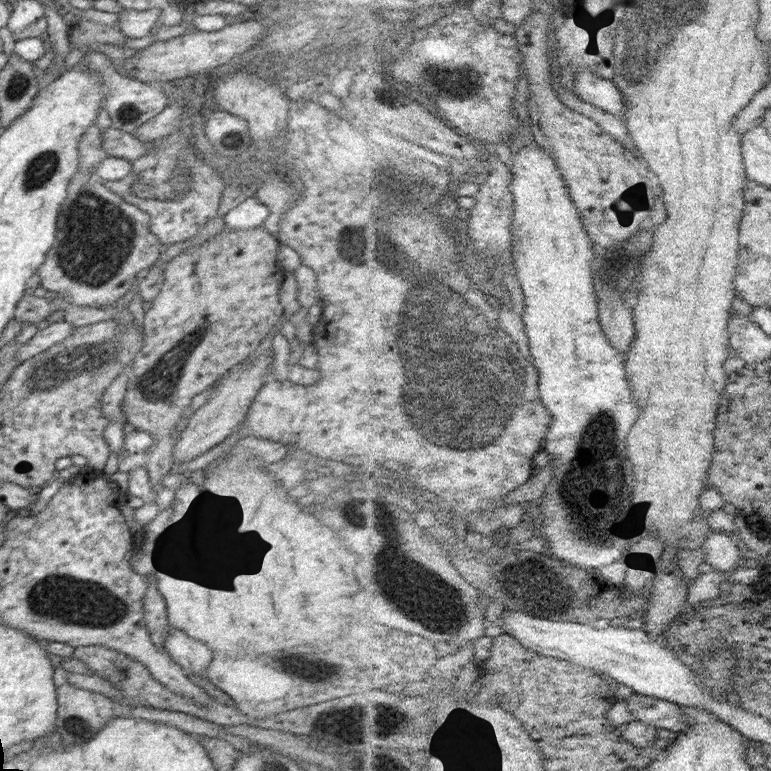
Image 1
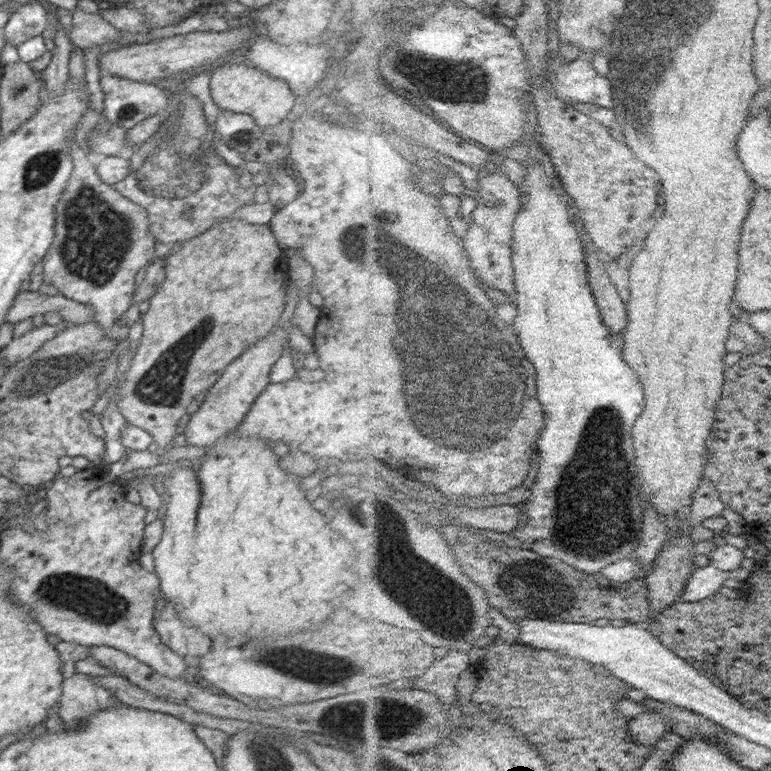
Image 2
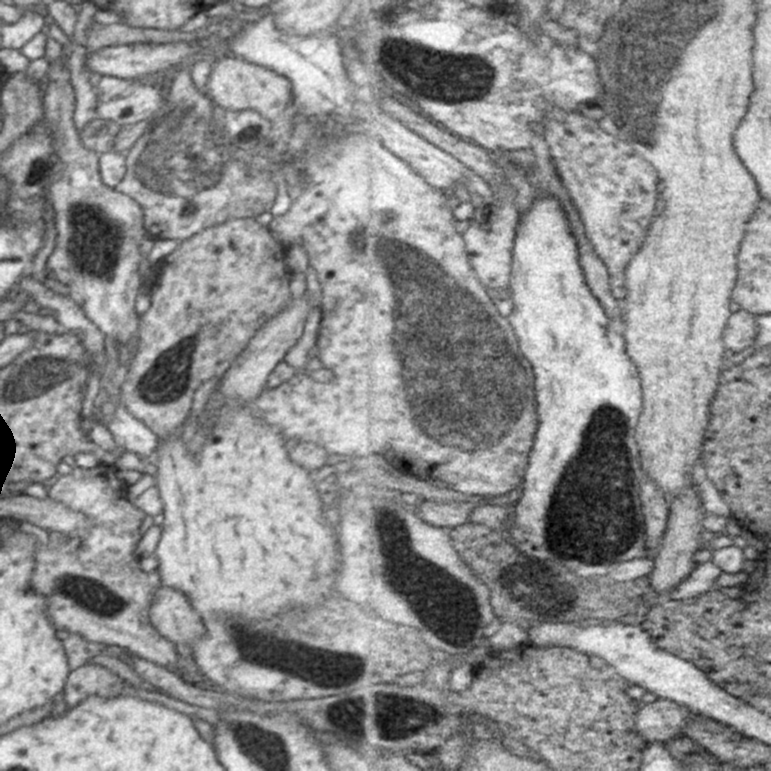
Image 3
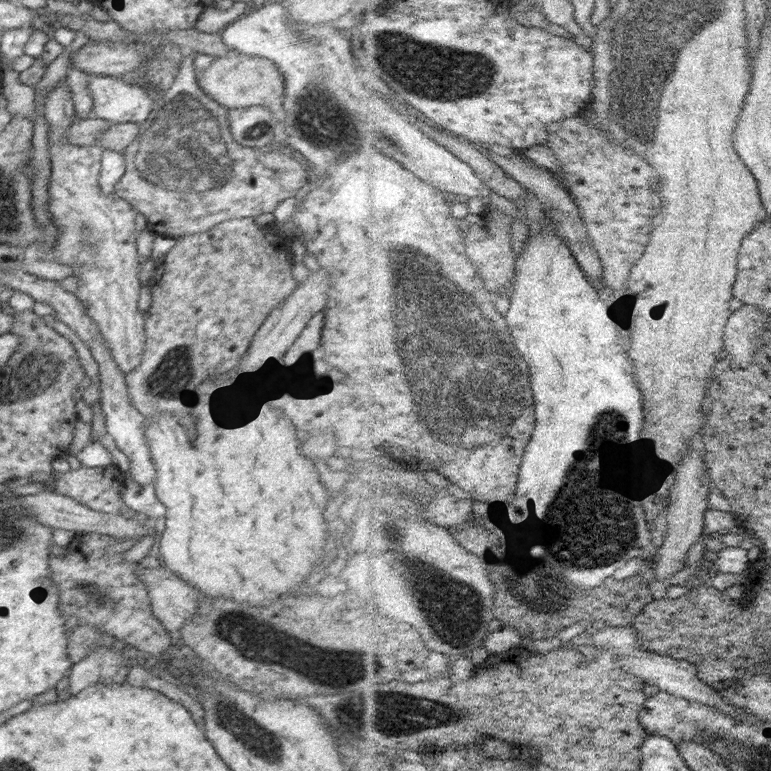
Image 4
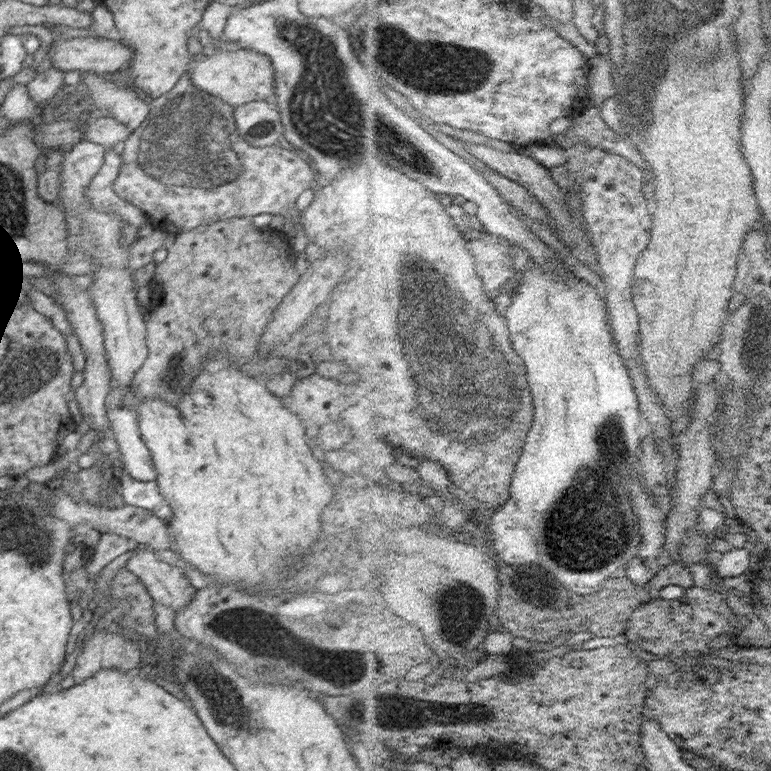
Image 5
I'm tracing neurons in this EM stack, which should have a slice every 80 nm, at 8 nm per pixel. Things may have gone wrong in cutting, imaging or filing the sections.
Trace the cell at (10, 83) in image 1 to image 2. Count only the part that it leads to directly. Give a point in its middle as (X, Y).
(20, 90)

